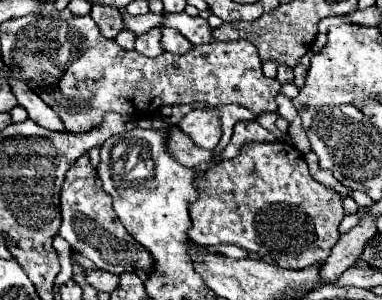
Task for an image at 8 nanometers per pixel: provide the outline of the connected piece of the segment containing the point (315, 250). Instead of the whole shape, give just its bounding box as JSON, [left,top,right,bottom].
[188,143,344,269]

